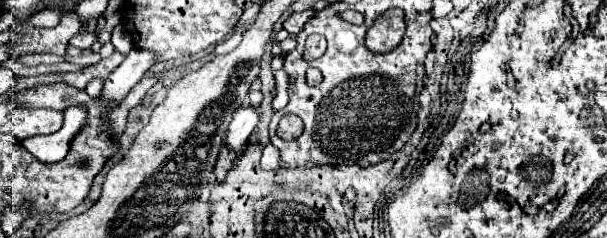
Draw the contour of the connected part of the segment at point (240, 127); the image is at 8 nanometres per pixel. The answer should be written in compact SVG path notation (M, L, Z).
M239 107L235 113L233 113L233 121L229 125L229 131L225 135L225 147L229 151L233 151L235 155L241 153L241 149L245 147L249 135L253 133L253 129L257 127L257 121L259 121L259 115L253 107Z

